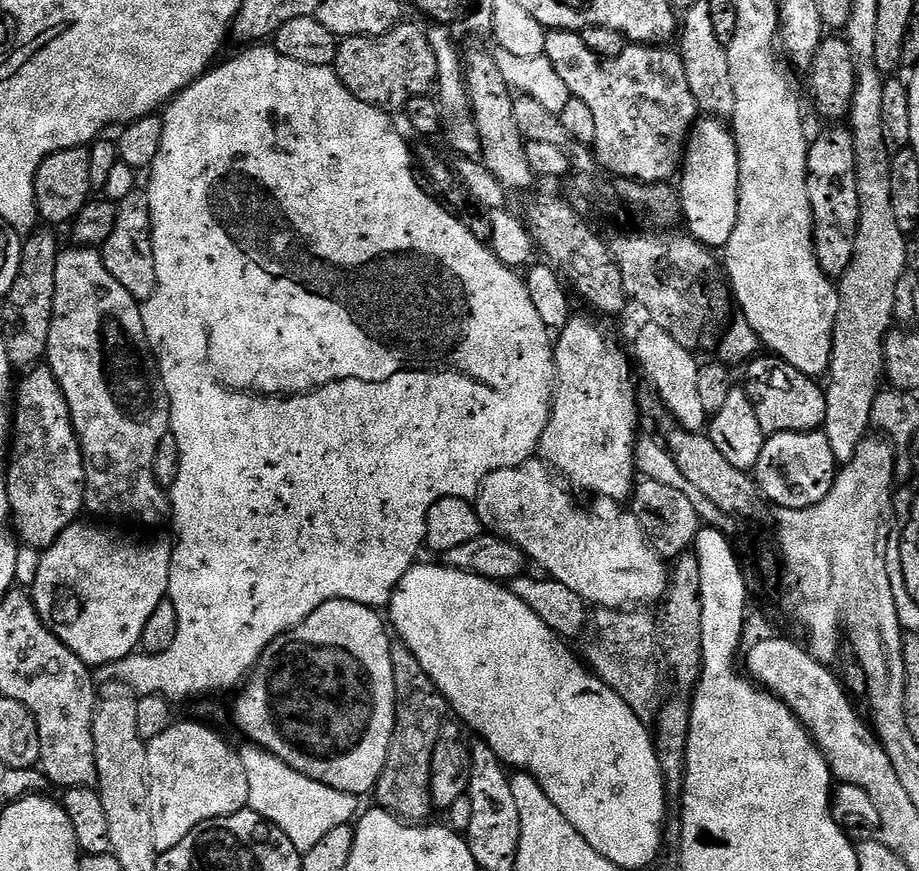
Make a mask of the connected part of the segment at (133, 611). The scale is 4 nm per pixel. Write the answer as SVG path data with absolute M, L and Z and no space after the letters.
M77 522L66 530L62 530L62 534L58 539L49 548L45 548L40 552L40 563L36 565L36 574L30 580L30 584L32 584L30 595L32 597L32 605L38 610L42 622L70 651L78 654L78 658L82 658L84 664L89 666L97 666L96 664L111 666L117 662L127 661L139 649L142 630L145 628L150 614L154 614L155 608L158 607L158 602L162 602L167 597L173 545L169 541L167 544L164 540L131 540L130 537L119 536L118 533L111 532L108 528L95 528L92 524L84 523Z

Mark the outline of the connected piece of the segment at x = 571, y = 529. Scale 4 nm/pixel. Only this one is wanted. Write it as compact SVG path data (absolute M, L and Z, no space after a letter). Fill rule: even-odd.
M539 458L528 460L522 466L506 470L494 470L480 483L480 489L474 501L474 507L480 527L485 533L495 534L508 540L524 551L525 557L537 560L553 580L570 586L589 605L600 604L601 609L627 609L632 606L652 606L661 599L668 589L669 565L663 556L657 554L644 536L638 518L627 507L615 500L603 498L595 501L592 509L579 508L568 492L563 492L552 481L553 473L547 464Z

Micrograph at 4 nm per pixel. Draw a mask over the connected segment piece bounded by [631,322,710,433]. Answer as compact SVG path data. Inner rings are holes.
M644 322L644 325L642 325L641 328L637 330L636 337L634 337L632 340L632 352L631 355L634 357L634 360L635 360L634 355L636 355L637 361L635 360L635 363L638 365L638 368L639 368L638 363L640 363L640 368L642 371L644 371L645 378L648 379L649 382L652 383L654 387L656 387L656 389L654 389L654 392L655 395L658 397L661 405L663 405L663 407L666 409L666 412L668 408L669 414L672 415L674 419L676 419L673 421L675 421L675 423L679 425L679 427L685 428L686 431L688 432L703 433L706 428L706 421L709 419L710 414L706 410L702 410L702 402L698 398L697 386L698 386L698 370L700 369L700 364L698 363L698 360L695 360L695 358L692 357L695 355L693 355L693 353L689 351L689 349L686 349L683 346L681 346L678 342L674 342L674 338L670 334L666 334L666 330L662 330L662 326L658 326L657 324L651 322Z

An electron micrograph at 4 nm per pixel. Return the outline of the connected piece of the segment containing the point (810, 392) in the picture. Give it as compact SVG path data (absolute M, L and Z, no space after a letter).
M760 354L747 361L742 387L748 393L758 426L765 434L774 432L814 432L826 416L824 388L813 377L794 370L786 361L771 354Z

